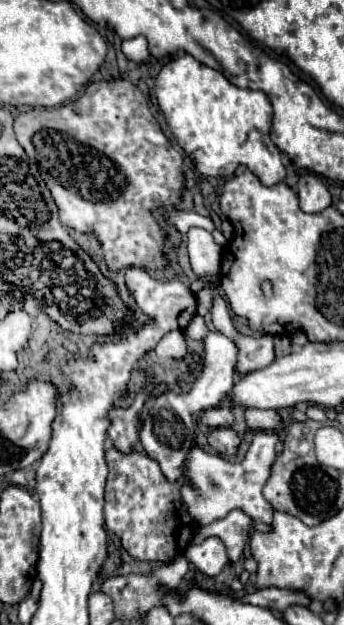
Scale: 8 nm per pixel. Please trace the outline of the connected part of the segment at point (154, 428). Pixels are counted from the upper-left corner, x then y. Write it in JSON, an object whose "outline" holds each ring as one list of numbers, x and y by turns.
{"outline":[[195,316,183,334,185,334,185,338,203,344,203,350,205,350,203,372,193,382,193,386,187,394,177,394,177,392,159,394,139,430,141,446,145,448,149,458,159,462,163,474,169,480,179,478,185,456,193,444,193,428,195,428,193,414,197,414,209,406,210,408,217,407,221,404,221,400,227,398,231,386,235,384,235,364,237,364,237,344,231,338,225,338,221,332,209,330,203,316]]}

